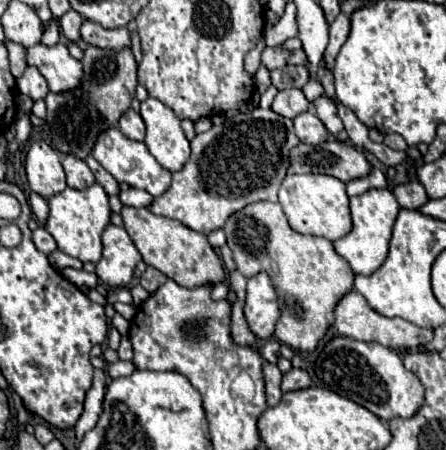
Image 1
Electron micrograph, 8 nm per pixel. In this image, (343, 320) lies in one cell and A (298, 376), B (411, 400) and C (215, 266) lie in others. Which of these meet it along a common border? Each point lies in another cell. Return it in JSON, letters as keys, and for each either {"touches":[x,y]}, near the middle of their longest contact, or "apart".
{"A":"apart","B":{"touches":[371,342]},"C":"apart"}

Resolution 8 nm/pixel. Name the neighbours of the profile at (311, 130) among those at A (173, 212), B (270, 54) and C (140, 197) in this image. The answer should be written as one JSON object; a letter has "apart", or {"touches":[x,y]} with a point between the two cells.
{"A":{"touches":[294,131]},"B":"apart","C":"apart"}

